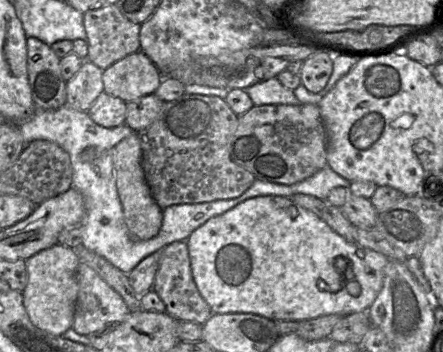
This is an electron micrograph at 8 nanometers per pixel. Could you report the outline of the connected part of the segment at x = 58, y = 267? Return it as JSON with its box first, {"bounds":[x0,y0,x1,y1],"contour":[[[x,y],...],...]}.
{"bounds":[22,243,79,336],"contour":[[[59,243],[26,260],[28,280],[22,291],[24,307],[31,322],[51,335],[62,336],[72,328],[79,290],[76,275],[79,263],[76,251]]]}

